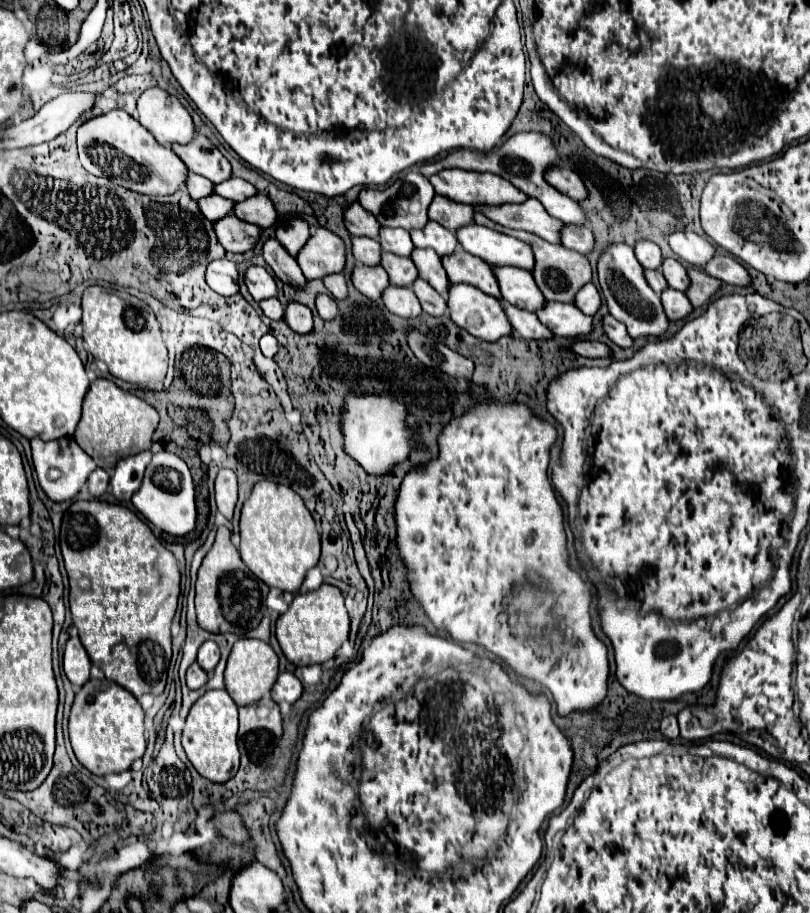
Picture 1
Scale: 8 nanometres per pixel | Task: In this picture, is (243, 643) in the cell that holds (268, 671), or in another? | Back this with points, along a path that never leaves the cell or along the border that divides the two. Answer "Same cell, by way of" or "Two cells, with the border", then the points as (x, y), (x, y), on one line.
Same cell, by way of (255, 657)

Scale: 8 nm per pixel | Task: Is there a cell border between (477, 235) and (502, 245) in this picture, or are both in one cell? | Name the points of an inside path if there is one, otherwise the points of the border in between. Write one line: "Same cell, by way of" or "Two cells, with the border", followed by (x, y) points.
Same cell, by way of (490, 246)

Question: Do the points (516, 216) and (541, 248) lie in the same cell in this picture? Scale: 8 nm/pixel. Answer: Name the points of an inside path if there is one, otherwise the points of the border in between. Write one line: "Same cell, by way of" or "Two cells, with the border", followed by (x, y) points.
Two cells, with the border (475, 211), (484, 213), (484, 216), (506, 228), (531, 232), (547, 240), (549, 243), (561, 245)

